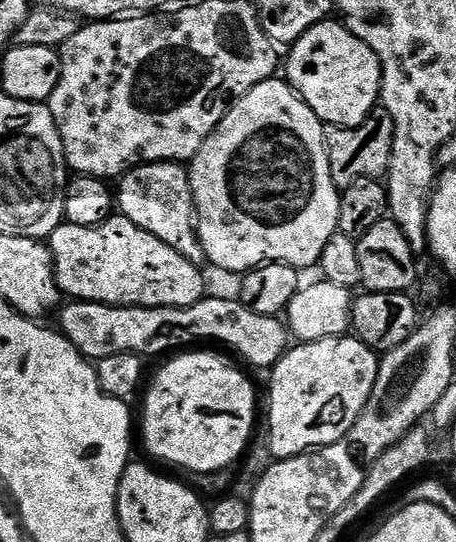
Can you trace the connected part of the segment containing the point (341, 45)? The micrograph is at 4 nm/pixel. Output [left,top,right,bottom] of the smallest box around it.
[283,20,381,127]

